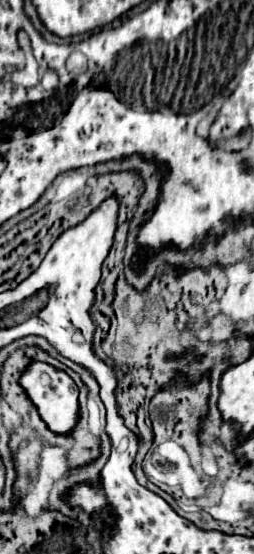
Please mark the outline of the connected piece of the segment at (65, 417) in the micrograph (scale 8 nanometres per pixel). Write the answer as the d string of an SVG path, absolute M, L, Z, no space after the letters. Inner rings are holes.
M31 363L31 367L21 375L21 387L28 397L37 405L41 419L49 425L55 433L69 433L79 419L78 388L67 373L53 369L45 363Z

